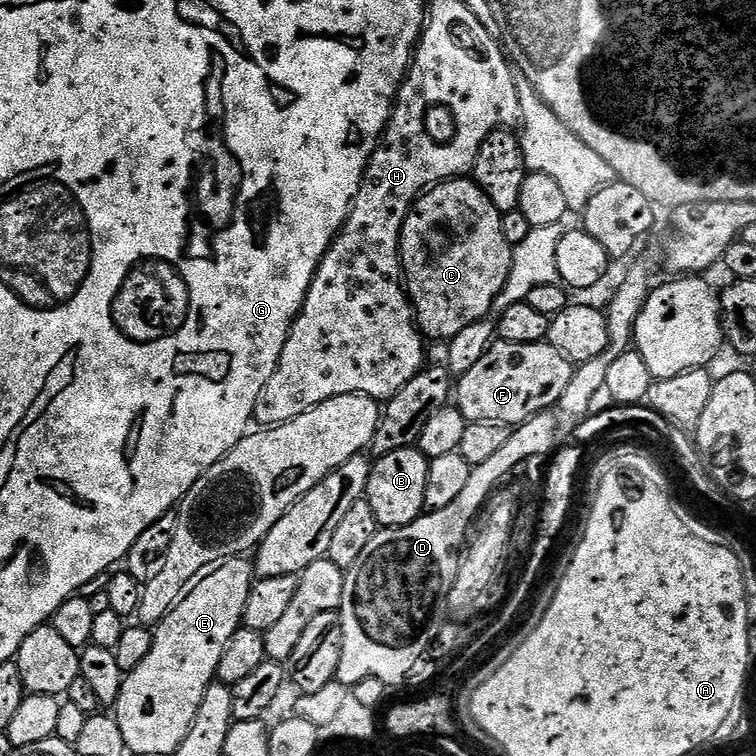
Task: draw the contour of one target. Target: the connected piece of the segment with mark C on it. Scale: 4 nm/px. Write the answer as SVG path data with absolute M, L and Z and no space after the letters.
M453 178L443 181L425 191L408 211L406 222L402 226L400 235L400 266L404 269L404 283L408 289L408 299L412 302L412 311L416 313L416 326L429 341L441 340L447 342L453 340L466 326L474 326L474 322L485 319L496 306L496 299L506 286L506 278L512 269L513 245L506 242L506 234L502 230L503 215L496 209L494 202L480 189L480 185L472 178Z

